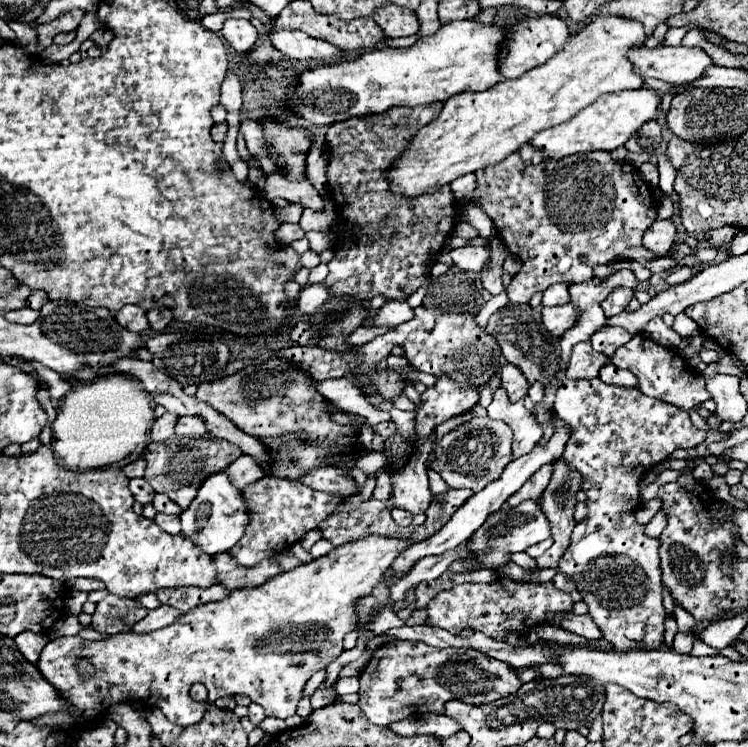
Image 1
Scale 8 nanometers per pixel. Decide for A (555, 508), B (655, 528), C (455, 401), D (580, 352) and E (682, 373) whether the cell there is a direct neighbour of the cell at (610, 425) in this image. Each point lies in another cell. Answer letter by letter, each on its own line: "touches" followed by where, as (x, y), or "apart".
A: touches (574, 470)
B: touches (647, 534)
C: apart
D: touches (580, 378)
E: touches (661, 400)

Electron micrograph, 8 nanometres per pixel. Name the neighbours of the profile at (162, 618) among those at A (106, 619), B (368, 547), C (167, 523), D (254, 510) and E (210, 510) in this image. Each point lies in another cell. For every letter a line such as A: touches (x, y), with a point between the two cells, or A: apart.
A: touches (138, 620)
B: touches (156, 629)
C: apart
D: apart
E: apart

